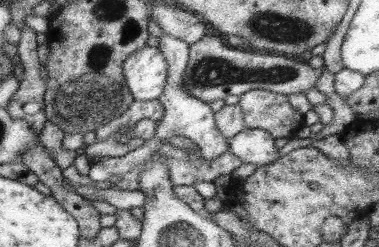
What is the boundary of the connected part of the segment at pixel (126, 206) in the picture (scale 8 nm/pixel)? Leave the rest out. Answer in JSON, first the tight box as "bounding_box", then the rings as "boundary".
{"bounding_box":[75,185,145,211],"boundary":[[[83,185],[83,187],[75,187],[75,193],[89,203],[105,201],[117,211],[133,211],[145,205],[145,193],[139,189],[137,191],[117,191],[117,189],[93,189],[89,185]]]}

